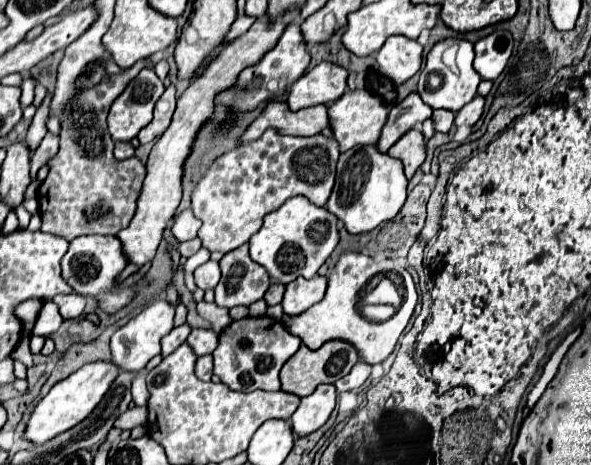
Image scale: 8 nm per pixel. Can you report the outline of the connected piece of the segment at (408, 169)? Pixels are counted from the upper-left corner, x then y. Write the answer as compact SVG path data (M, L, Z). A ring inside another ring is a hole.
M411 129L387 153L403 163L405 177L411 179L415 171L421 167L421 163L425 161L425 139L421 131Z

